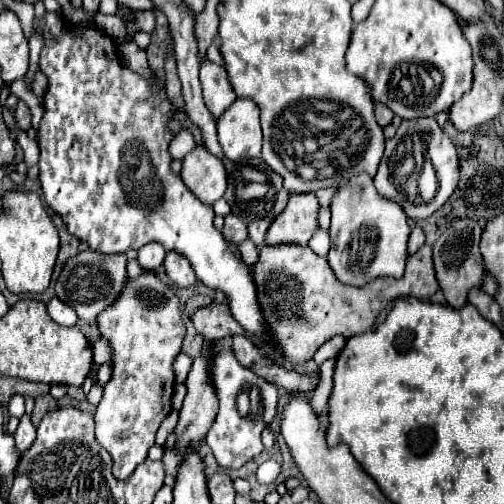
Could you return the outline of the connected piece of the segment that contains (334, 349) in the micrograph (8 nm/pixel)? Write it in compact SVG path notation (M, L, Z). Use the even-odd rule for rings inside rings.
M337 335L337 337L329 339L329 341L315 353L313 361L315 361L317 365L321 365L323 361L327 361L327 359L331 359L331 357L337 357L343 347L345 347L345 339L343 339L341 335Z

